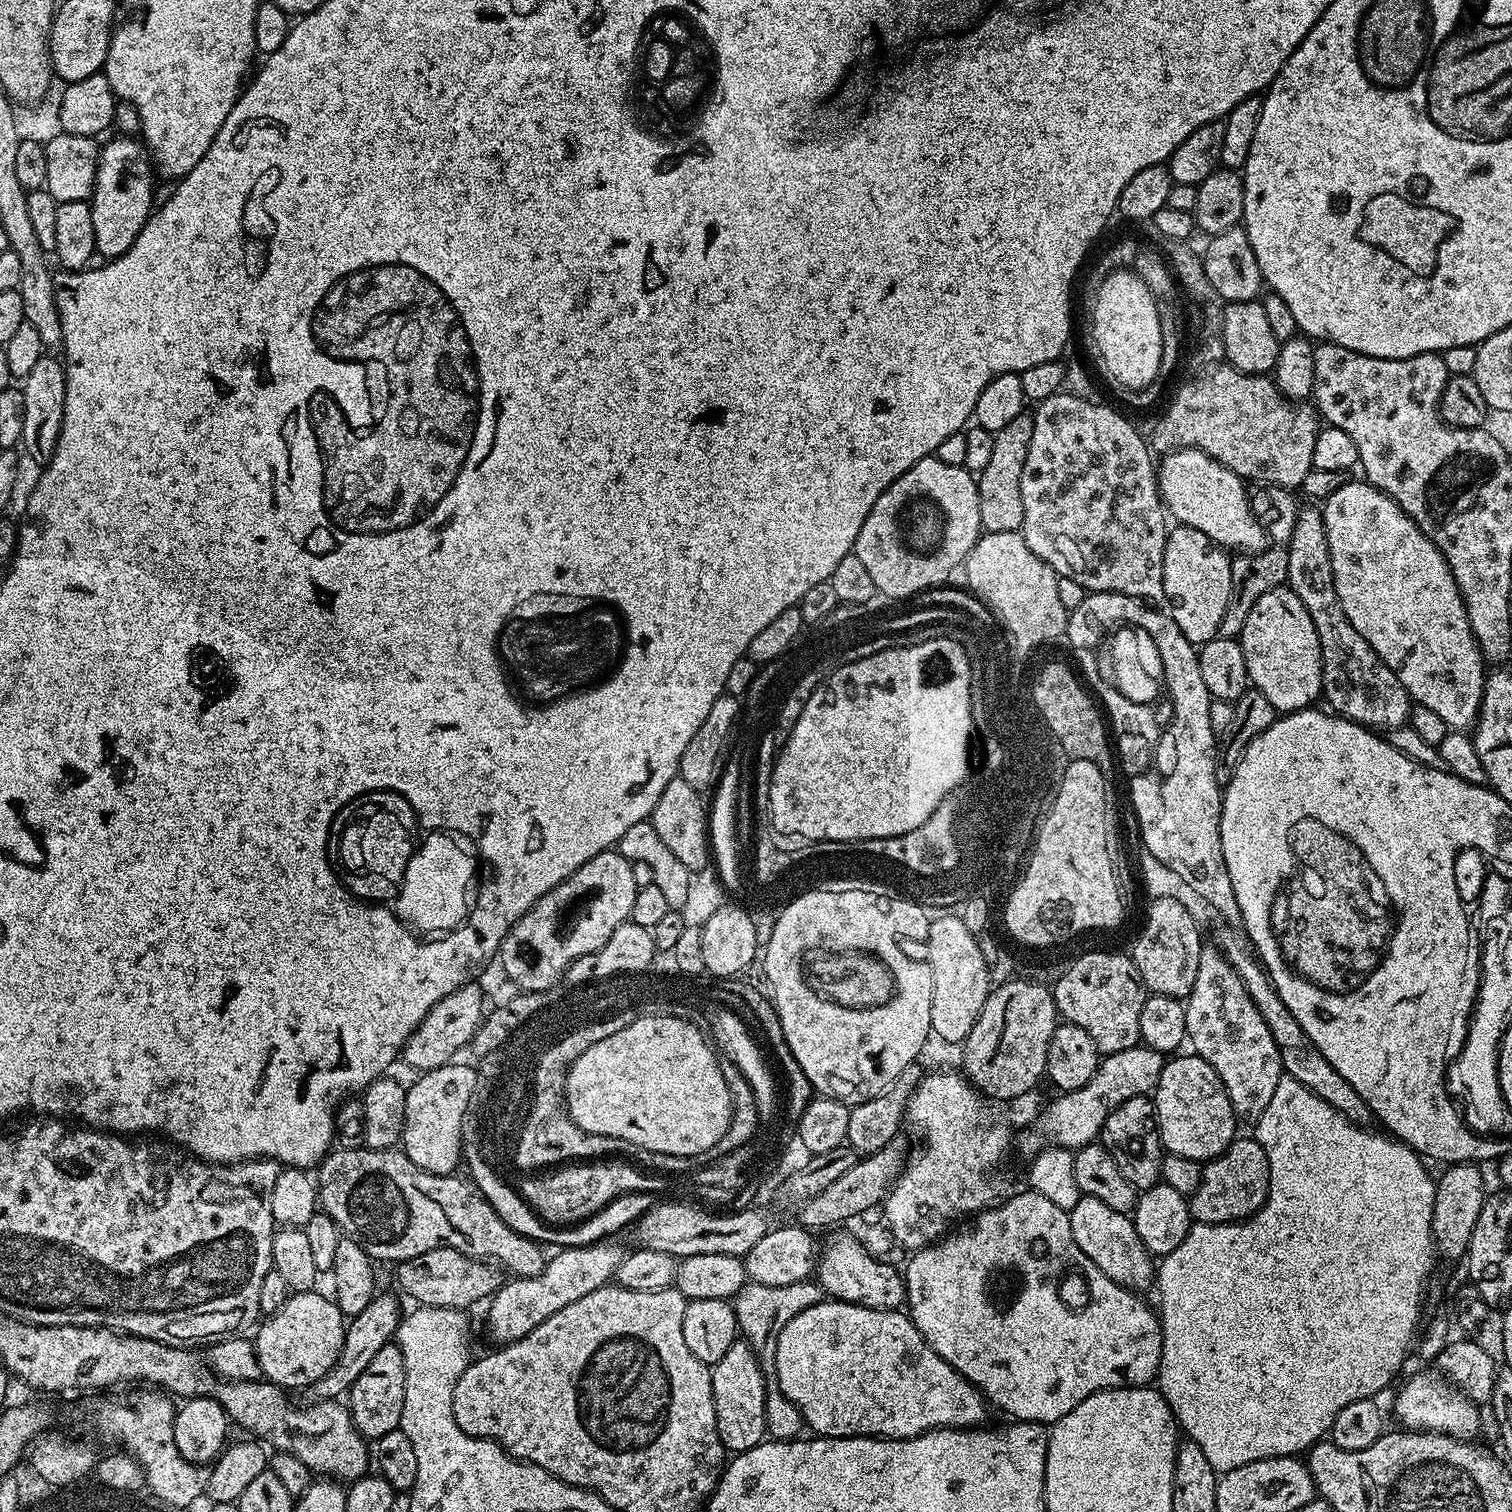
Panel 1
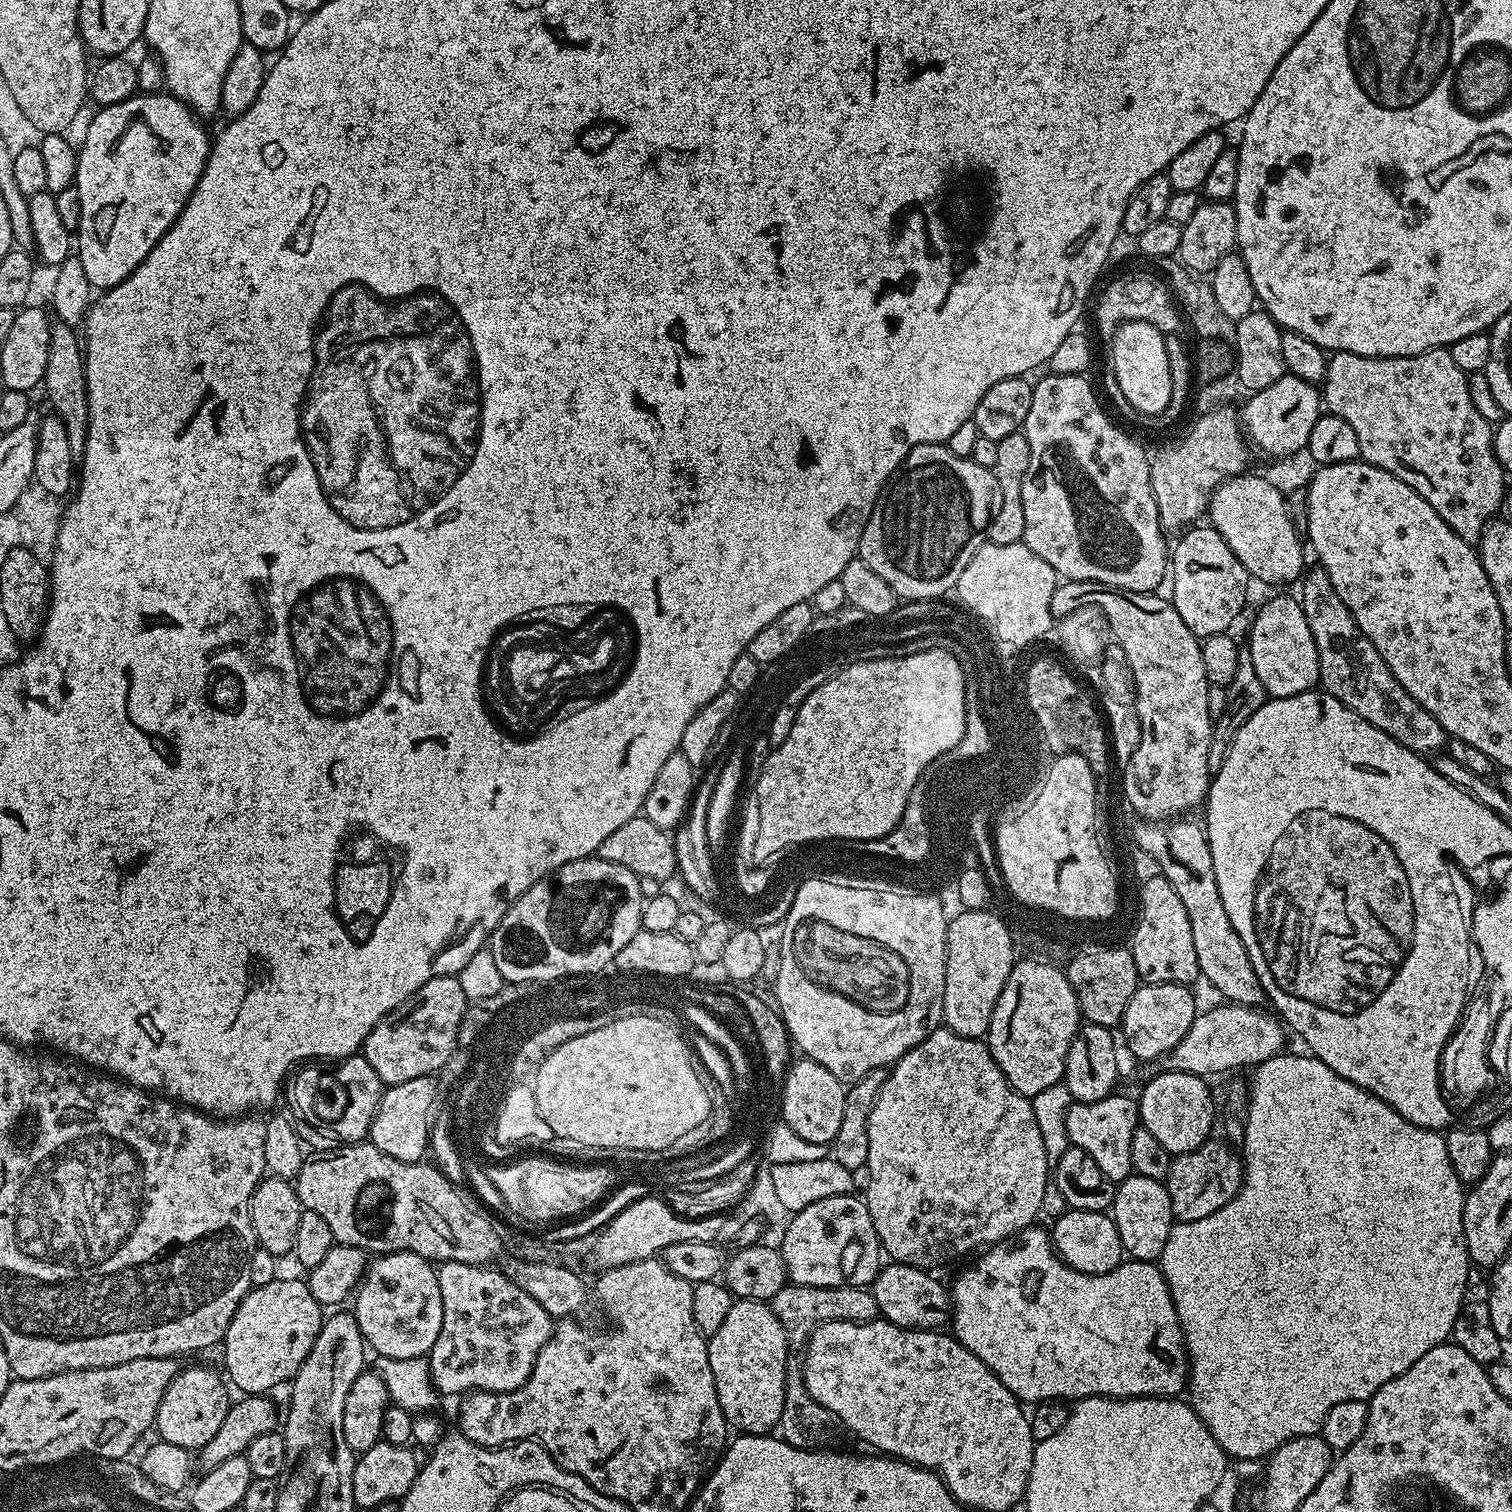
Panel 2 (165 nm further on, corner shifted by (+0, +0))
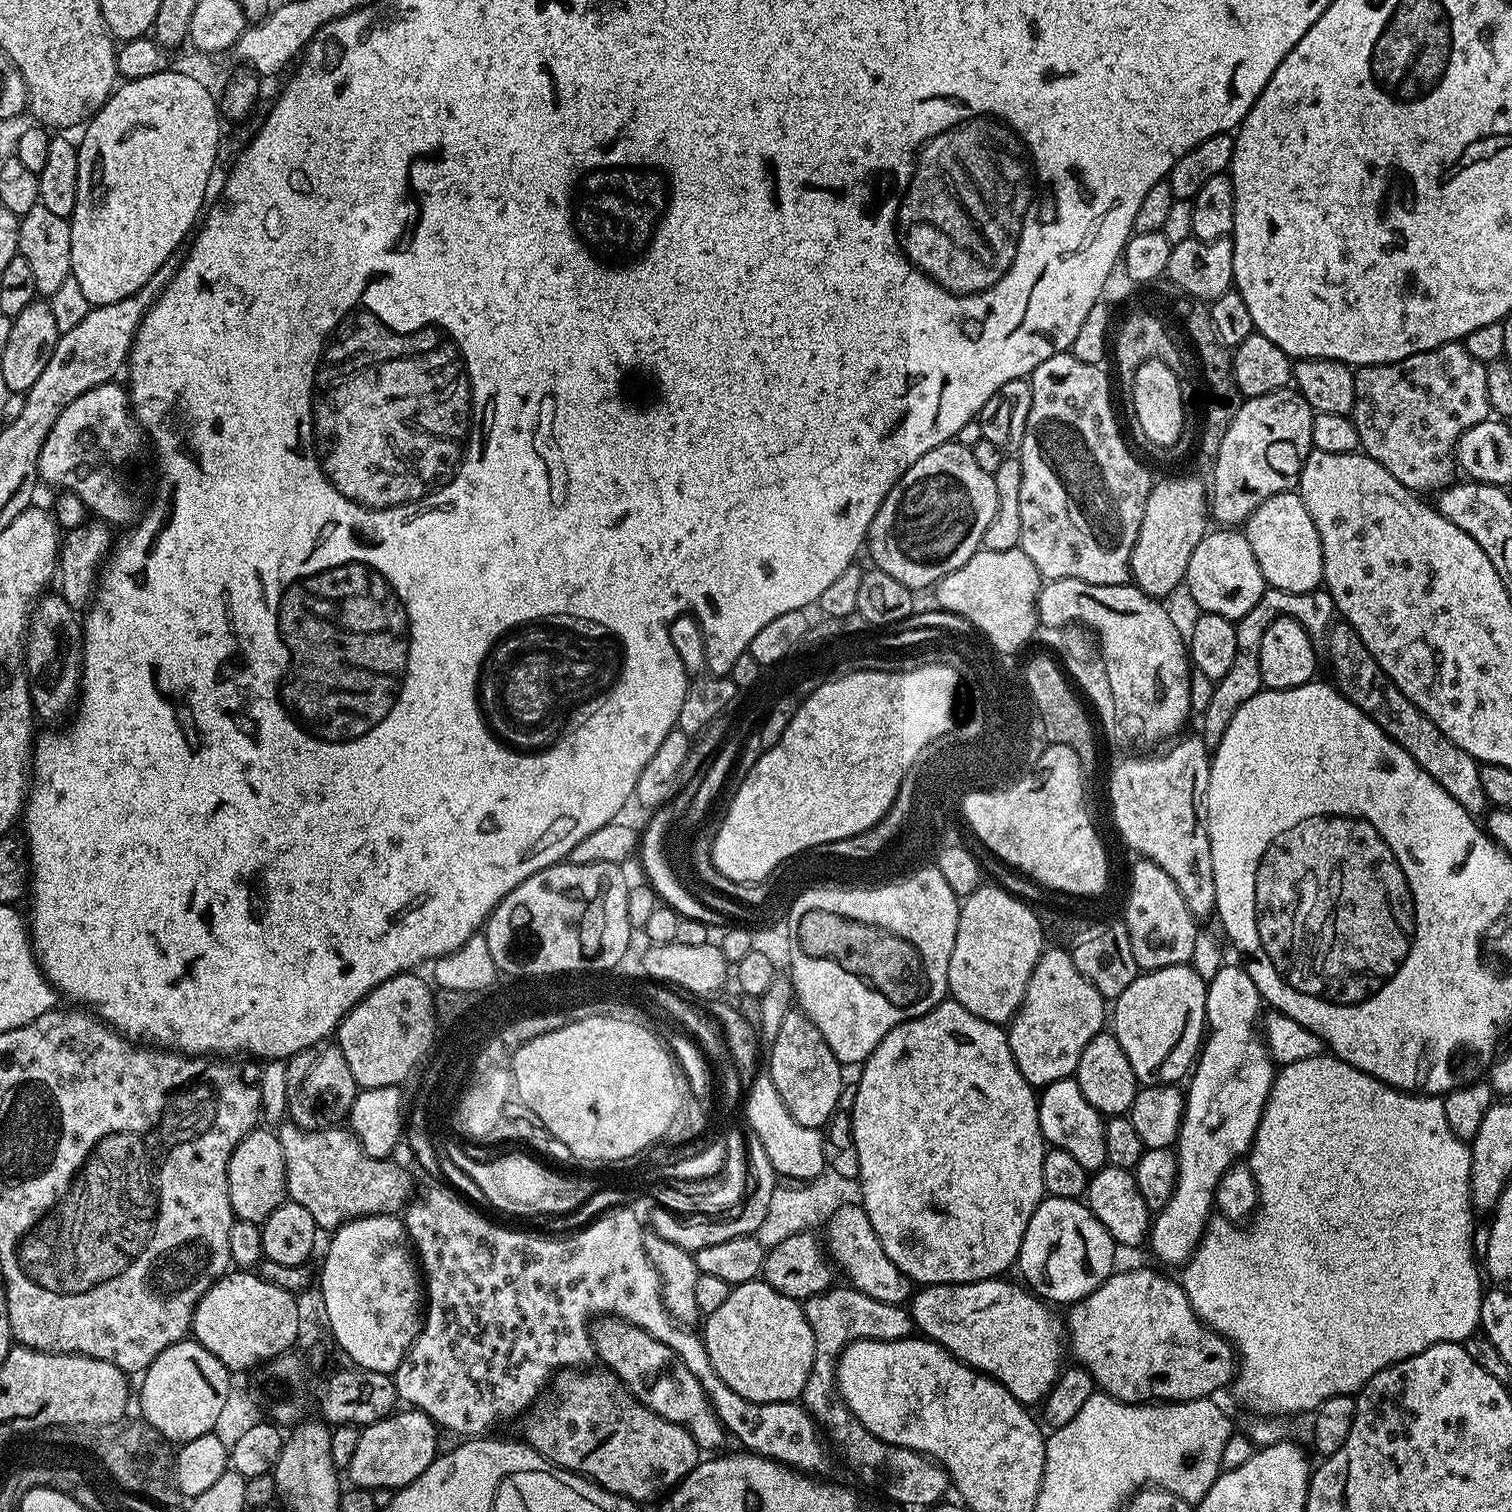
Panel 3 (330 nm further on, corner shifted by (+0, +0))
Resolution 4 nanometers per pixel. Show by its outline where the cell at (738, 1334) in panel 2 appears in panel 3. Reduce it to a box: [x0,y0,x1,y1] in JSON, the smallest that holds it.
[702,1278,816,1404]

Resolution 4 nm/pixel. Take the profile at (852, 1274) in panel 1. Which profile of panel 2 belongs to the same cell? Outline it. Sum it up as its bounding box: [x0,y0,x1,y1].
[870,1263,952,1329]

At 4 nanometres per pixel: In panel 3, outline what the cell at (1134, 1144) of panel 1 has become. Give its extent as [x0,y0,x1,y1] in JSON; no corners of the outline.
[1038,1079,1108,1173]

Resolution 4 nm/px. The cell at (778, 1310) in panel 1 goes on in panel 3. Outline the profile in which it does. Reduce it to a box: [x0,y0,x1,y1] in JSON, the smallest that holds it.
[800,1286,950,1508]

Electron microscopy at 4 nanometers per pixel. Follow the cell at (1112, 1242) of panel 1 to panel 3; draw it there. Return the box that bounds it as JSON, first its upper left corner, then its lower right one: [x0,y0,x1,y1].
[1018,1196,1117,1306]

